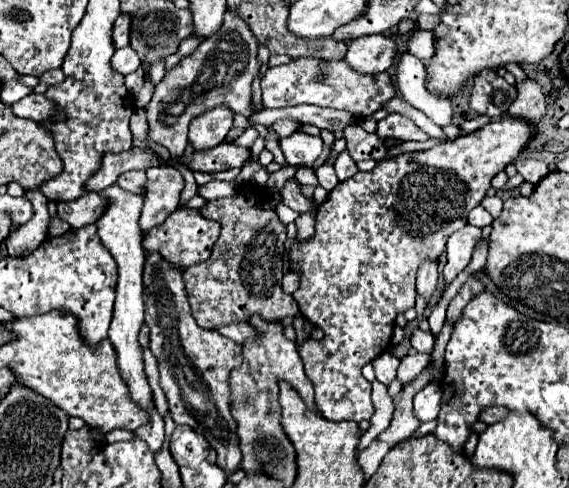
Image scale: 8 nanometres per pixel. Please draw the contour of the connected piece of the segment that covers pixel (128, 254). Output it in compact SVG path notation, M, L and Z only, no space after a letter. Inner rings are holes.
M117 182L111 184L105 190L99 190L97 194L107 198L107 208L105 208L103 216L95 222L97 234L99 234L101 242L105 244L105 248L111 252L111 256L115 258L117 270L119 270L119 278L117 278L117 286L115 286L117 298L115 298L115 308L113 308L113 322L111 322L111 328L109 328L109 340L111 340L111 344L115 348L117 366L119 366L119 372L121 372L123 380L127 382L131 400L149 416L149 422L145 426L137 428L133 432L133 436L143 440L151 448L151 452L157 454L163 448L163 442L165 442L165 424L163 424L163 418L161 418L161 414L159 414L159 410L155 406L153 390L151 390L151 386L147 382L145 364L143 364L143 348L141 348L141 344L137 340L139 330L143 326L143 310L145 310L145 304L143 304L143 280L141 280L143 262L145 262L145 250L141 246L143 234L141 234L139 224L137 224L139 216L141 216L143 198L135 196L133 192L123 190Z

